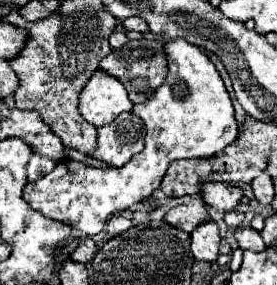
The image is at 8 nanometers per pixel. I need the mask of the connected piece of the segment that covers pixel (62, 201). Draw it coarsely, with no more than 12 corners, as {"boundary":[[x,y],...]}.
{"boundary":[[167,42],[167,80],[131,110],[123,168],[59,162],[23,198],[87,236],[161,188],[173,160],[237,140],[213,62]]}

